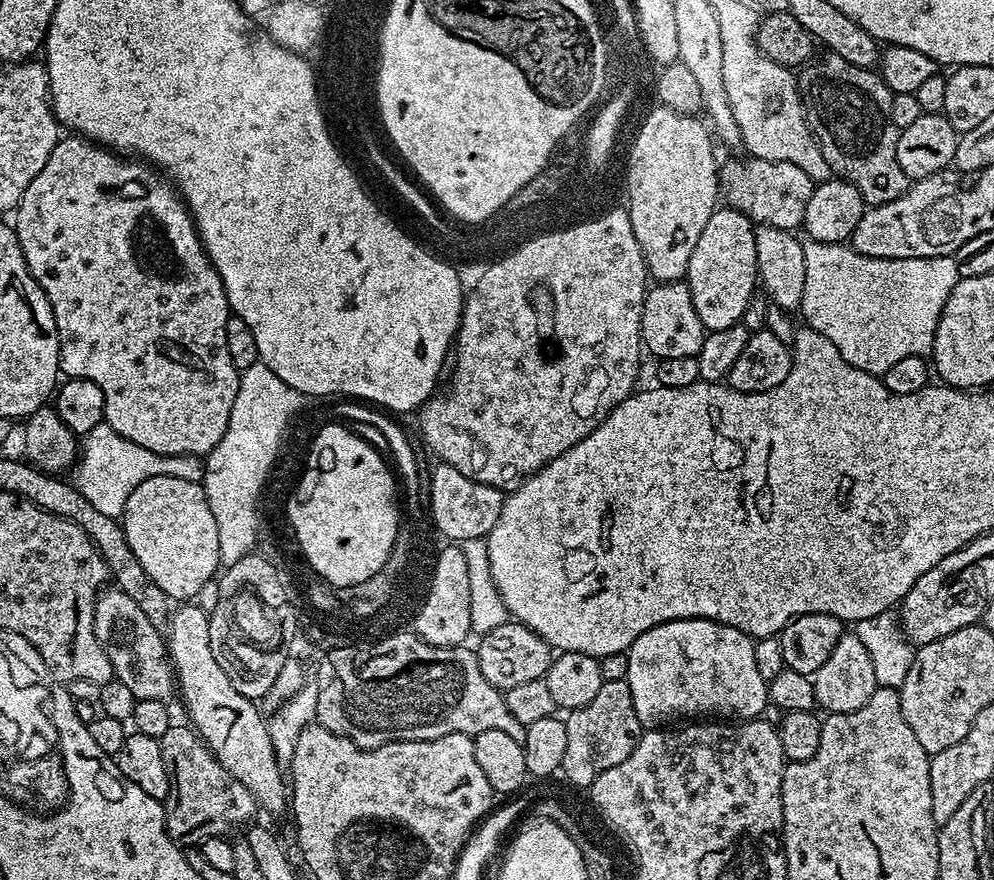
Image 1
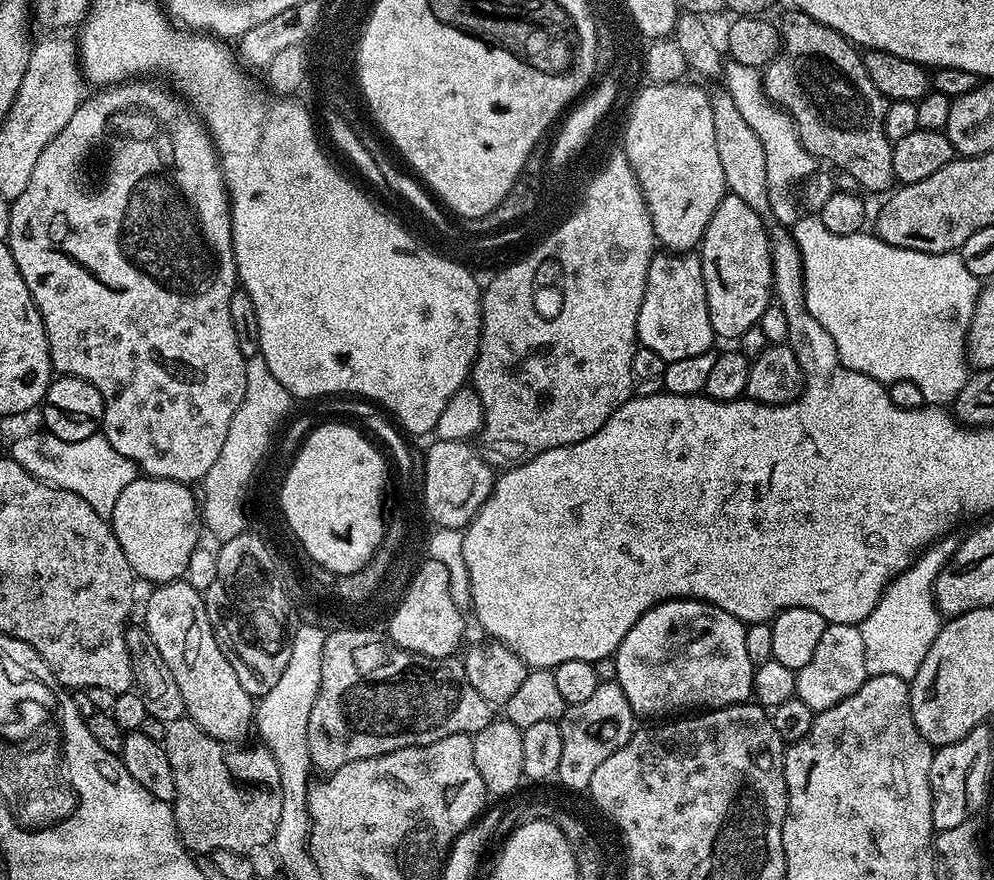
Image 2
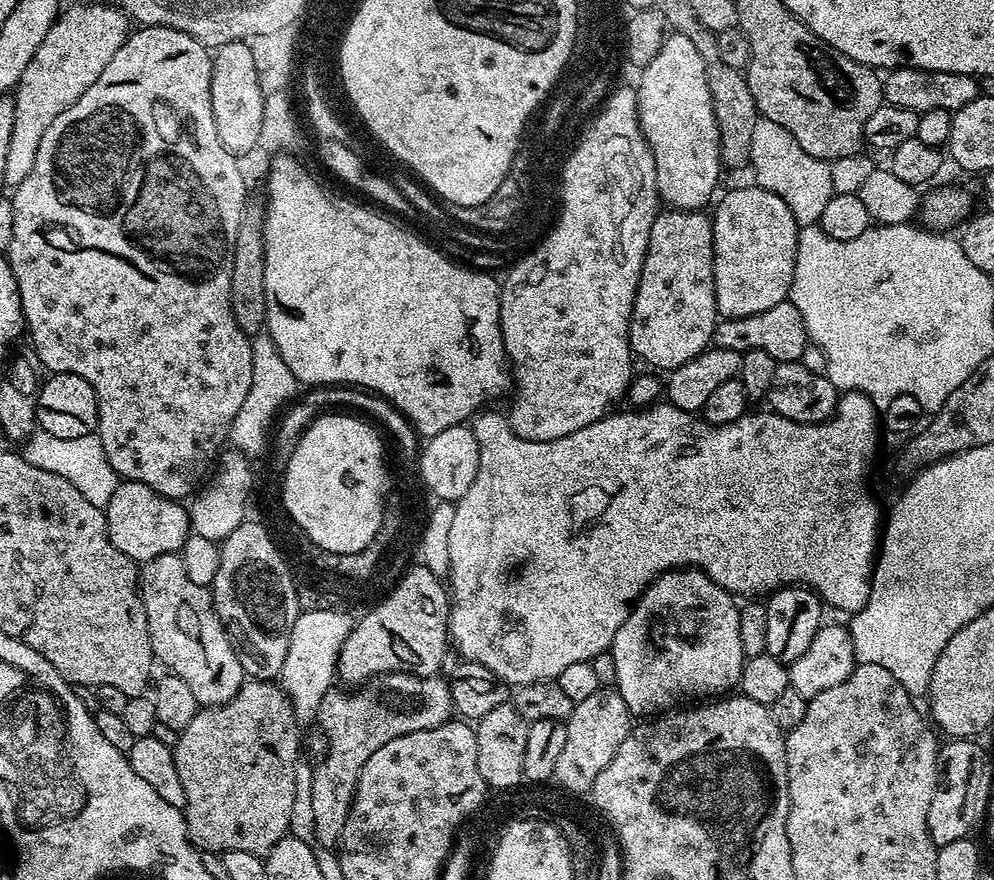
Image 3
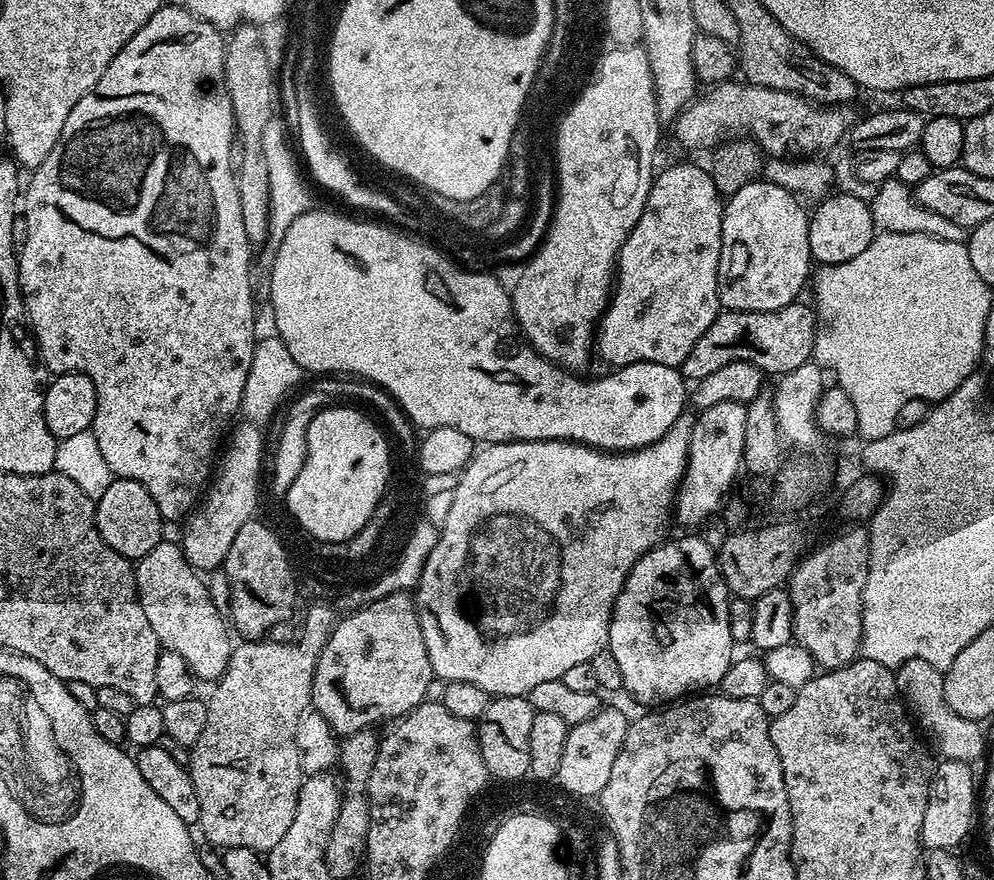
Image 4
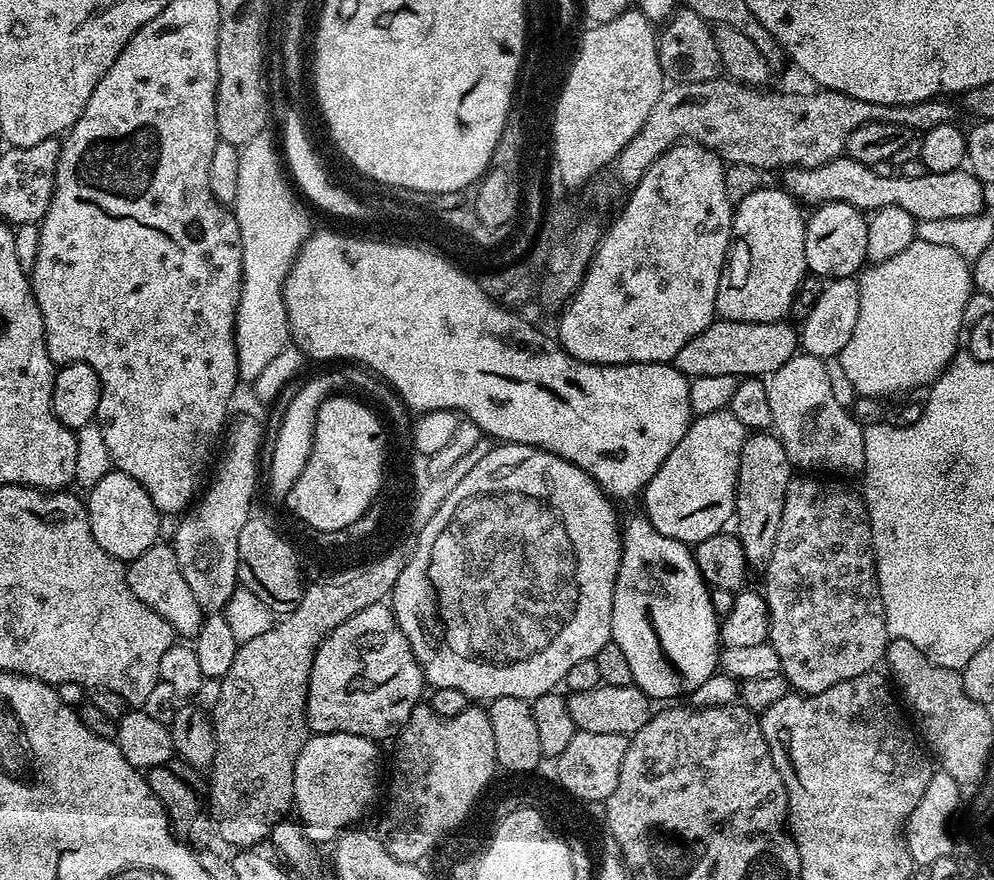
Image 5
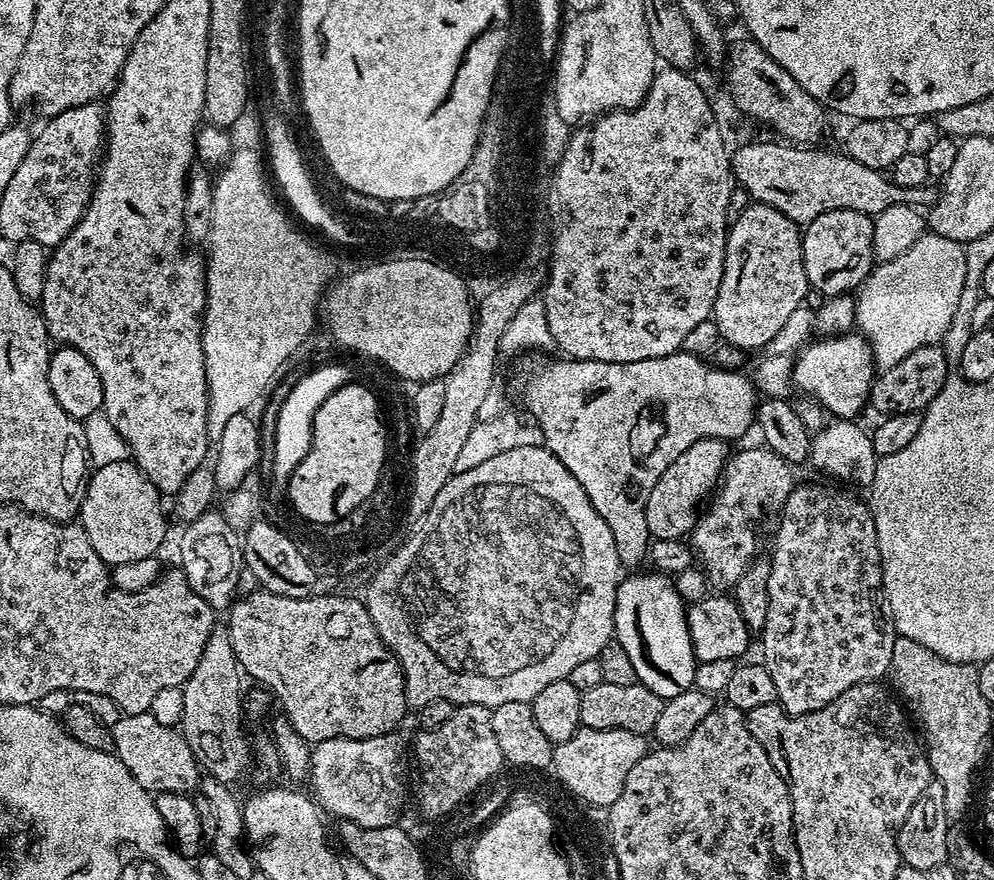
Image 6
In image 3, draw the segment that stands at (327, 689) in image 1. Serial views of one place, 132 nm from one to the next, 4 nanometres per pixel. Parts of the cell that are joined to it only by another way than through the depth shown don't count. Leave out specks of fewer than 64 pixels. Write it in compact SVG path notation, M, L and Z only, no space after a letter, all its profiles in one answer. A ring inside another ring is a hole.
M382 672L371 680L364 681L355 690L348 692L336 692L329 690L322 698L320 707L316 710L315 719L320 720L320 728L328 739L328 749L324 757L312 770L314 782L312 806L314 809L314 837L315 843L322 848L335 849L340 842L340 835L344 829L346 818L352 809L352 795L356 792L356 783L360 777L362 766L374 750L386 746L394 738L402 738L406 734L414 734L418 730L430 730L442 726L448 720L453 719L454 705L452 691L448 689L448 680L439 675L413 676L411 672Z

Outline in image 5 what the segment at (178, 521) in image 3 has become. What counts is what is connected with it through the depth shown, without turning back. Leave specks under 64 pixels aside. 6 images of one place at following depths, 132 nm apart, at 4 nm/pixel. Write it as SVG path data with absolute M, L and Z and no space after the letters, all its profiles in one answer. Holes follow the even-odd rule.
M115 470L108 472L102 482L87 489L86 503L90 530L94 530L98 546L102 546L102 550L114 558L125 562L138 558L138 554L150 550L150 546L161 539L162 514L154 502L150 502L150 494L146 494L146 490L142 490L140 483L130 478L130 474Z

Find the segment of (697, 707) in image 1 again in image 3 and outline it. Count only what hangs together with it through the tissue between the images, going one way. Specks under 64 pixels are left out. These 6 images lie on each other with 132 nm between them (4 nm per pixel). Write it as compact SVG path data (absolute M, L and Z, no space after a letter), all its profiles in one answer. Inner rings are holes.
M678 568L656 577L632 605L610 649L616 671L614 687L622 694L622 702L626 702L633 717L652 718L663 714L683 696L712 698L735 689L746 659L742 637L738 635L739 613L733 593L720 588L699 568Z

